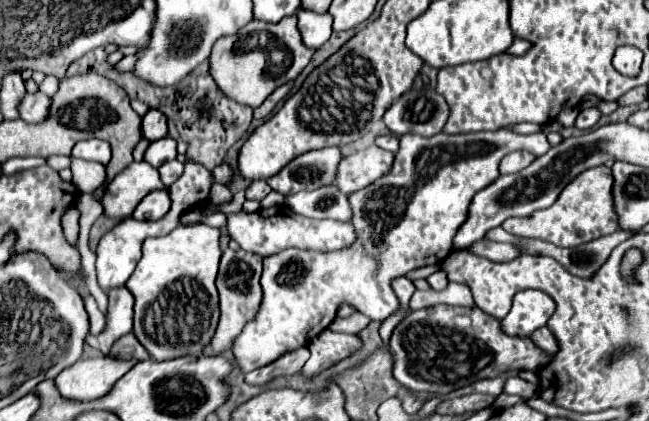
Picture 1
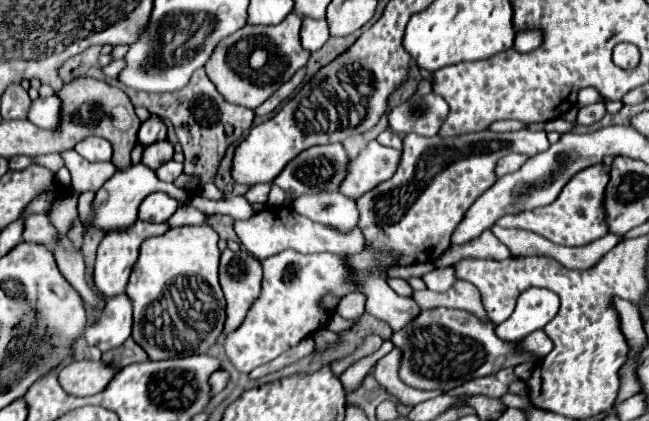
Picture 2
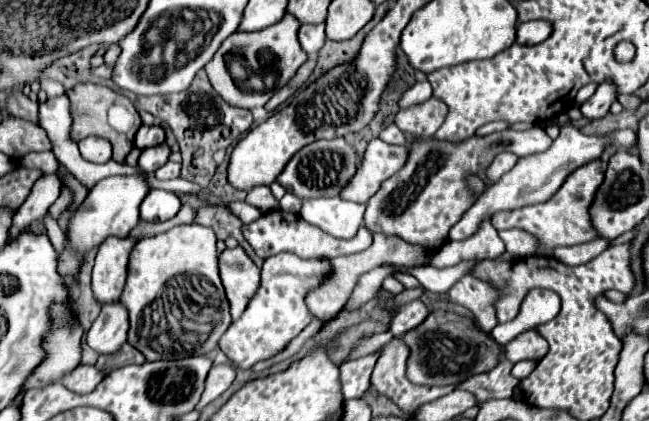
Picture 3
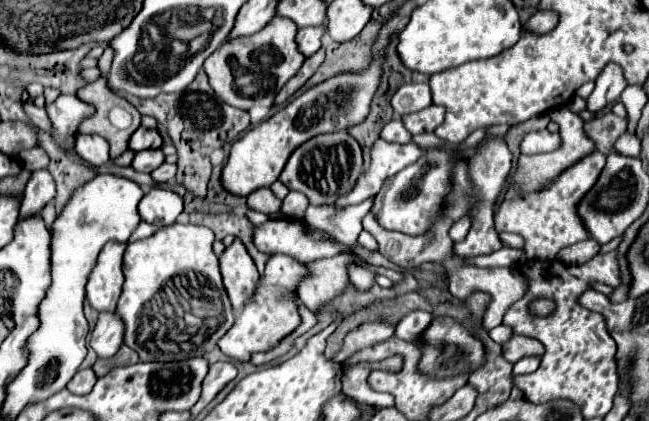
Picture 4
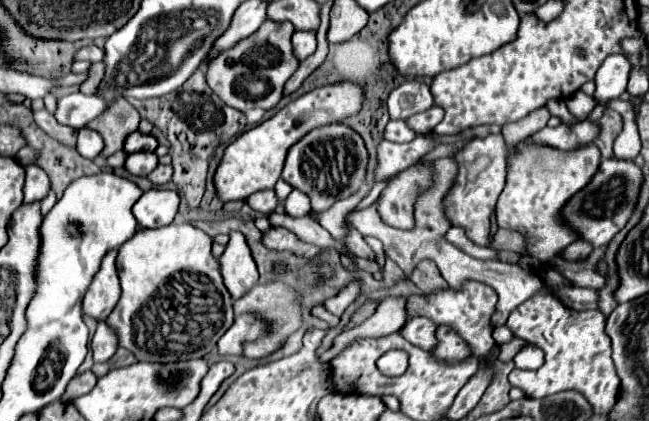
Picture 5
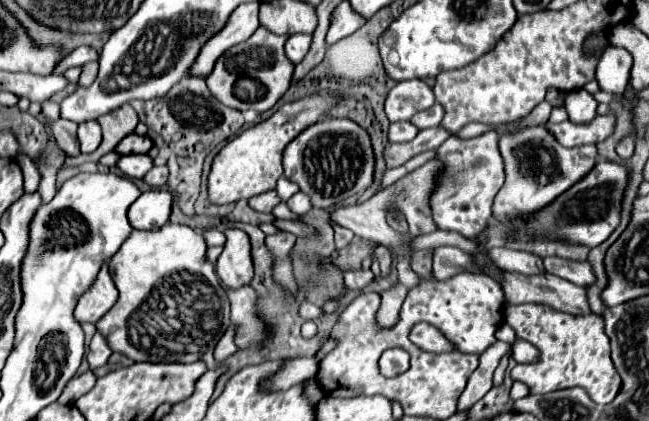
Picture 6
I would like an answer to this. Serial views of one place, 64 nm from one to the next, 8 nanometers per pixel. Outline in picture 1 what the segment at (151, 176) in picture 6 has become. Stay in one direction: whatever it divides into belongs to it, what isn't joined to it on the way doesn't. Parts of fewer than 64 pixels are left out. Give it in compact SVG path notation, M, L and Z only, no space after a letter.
M172 160L172 162L162 164L158 170L160 170L160 176L162 176L164 186L170 186L172 182L176 182L176 180L182 176L182 172L184 172L184 164L178 162L178 160Z

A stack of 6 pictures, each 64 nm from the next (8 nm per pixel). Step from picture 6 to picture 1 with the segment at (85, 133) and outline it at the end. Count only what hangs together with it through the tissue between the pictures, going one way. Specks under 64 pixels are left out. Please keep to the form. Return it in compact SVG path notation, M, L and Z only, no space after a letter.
M92 138L92 140L78 142L72 148L72 156L74 158L82 158L82 160L94 160L94 162L100 162L100 164L106 166L110 162L110 158L112 158L112 152L110 152L110 144L108 142Z

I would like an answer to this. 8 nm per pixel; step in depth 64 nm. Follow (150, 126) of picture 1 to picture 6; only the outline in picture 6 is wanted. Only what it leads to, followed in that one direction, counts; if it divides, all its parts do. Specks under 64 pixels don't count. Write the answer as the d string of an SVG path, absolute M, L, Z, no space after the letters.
M128 134L120 144L118 152L120 154L146 154L152 148L152 140L148 136L138 136L138 134Z

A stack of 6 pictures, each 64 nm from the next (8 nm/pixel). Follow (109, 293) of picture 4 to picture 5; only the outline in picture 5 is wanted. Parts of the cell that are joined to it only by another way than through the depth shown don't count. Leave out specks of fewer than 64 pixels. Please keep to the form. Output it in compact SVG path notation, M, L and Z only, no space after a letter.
M110 250L102 258L102 266L96 272L82 304L82 312L94 316L96 320L108 318L120 298L120 280L116 270L116 254L118 250Z

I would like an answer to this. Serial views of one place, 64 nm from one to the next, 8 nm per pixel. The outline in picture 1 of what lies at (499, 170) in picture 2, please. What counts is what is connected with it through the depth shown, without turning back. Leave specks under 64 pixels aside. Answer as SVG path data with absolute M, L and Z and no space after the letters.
M516 150L516 152L510 152L508 156L502 158L500 162L500 172L520 172L522 168L530 166L534 162L534 154L526 152L526 150Z

